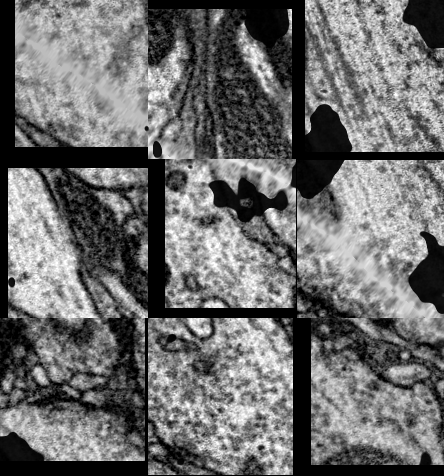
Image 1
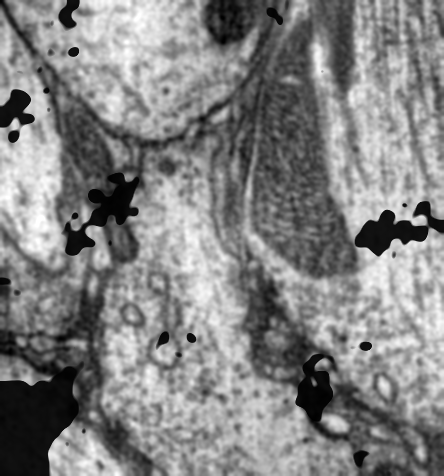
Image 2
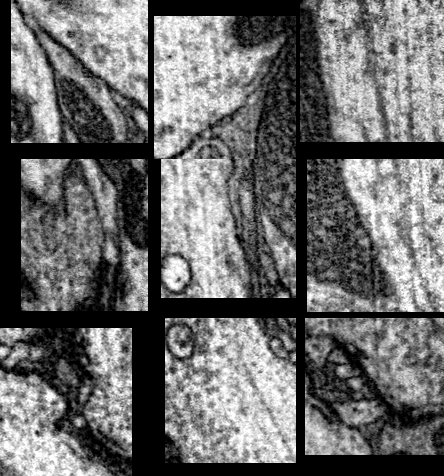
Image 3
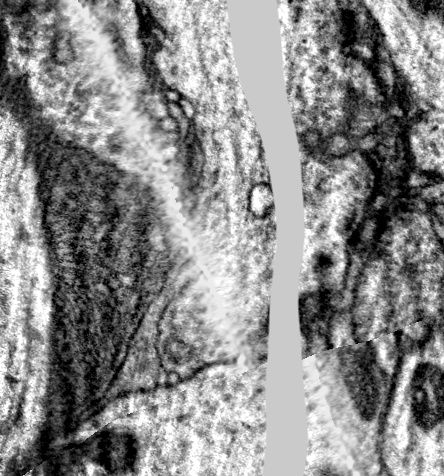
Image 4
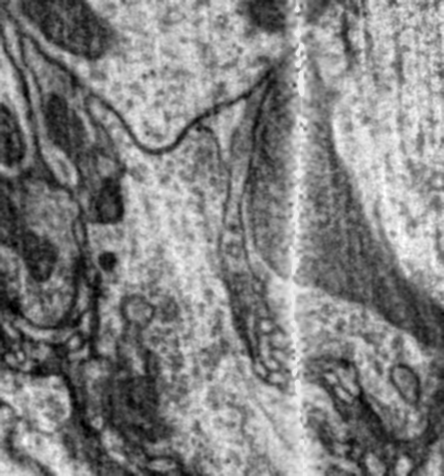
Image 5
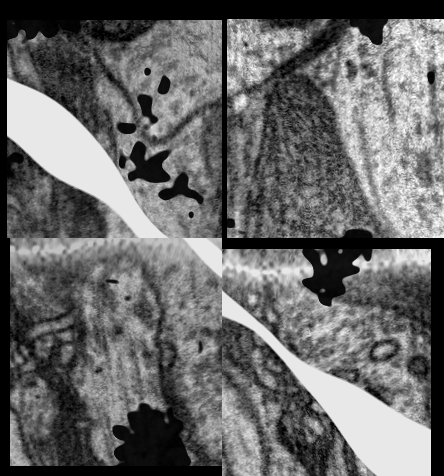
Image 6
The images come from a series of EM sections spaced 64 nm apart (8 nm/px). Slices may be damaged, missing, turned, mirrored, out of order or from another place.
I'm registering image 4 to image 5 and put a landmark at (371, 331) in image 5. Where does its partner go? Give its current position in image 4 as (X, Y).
(75, 108)

